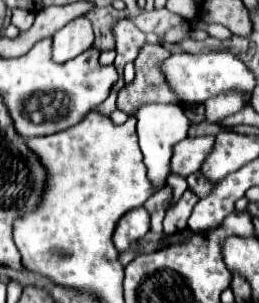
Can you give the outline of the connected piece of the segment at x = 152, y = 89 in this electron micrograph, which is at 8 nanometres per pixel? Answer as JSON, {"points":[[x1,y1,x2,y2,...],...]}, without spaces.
{"points":[[145,44,139,50,139,56,135,58,135,80,133,84,125,86,119,92,117,108,133,114,139,104,145,102,165,102,169,100,169,88,165,88,165,82,161,80,161,60,169,56,169,50,159,44]]}

